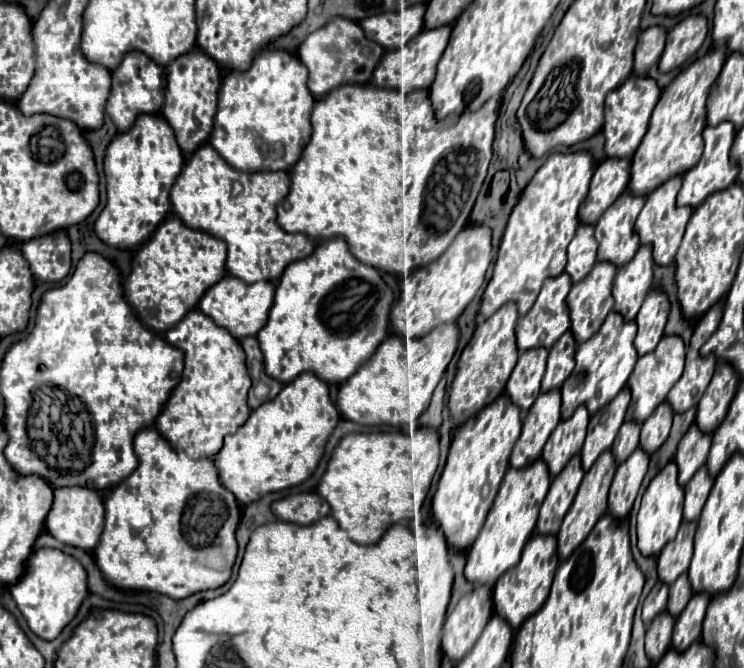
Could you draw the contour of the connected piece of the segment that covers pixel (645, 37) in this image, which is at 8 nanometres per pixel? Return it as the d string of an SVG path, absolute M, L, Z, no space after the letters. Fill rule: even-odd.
M647 27L641 31L635 47L635 75L647 75L649 67L659 61L665 47L667 31L663 27Z

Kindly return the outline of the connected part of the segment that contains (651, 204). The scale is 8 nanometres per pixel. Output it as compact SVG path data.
M675 175L671 179L667 179L663 185L659 185L657 189L653 189L647 197L645 197L645 207L641 209L637 223L635 223L635 231L641 237L641 243L649 243L653 247L653 259L657 265L671 265L677 253L677 247L681 243L685 225L693 213L691 207L677 207L675 197L677 191L681 187L681 175Z

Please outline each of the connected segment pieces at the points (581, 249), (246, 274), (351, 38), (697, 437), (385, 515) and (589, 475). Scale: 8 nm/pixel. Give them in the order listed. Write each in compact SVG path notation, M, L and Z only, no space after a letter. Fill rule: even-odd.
M581 223L577 233L567 249L567 267L565 271L571 275L573 283L581 281L597 261L597 241L593 237L593 225Z
M203 143L197 151L193 151L187 157L183 171L175 179L175 185L171 189L171 205L173 205L173 213L187 227L205 231L227 243L227 269L231 275L237 275L245 283L255 283L255 281L263 281L263 279L277 281L281 277L281 271L289 263L309 257L315 249L315 241L311 237L307 237L303 233L287 233L277 223L275 209L277 209L277 203L287 195L289 183L291 181L289 181L287 171L255 171L255 173L237 171L229 163L225 163L225 159L221 159L221 155L217 155L217 151L209 143ZM233 181L239 181L243 185L243 191L237 197L231 195Z
M331 17L327 25L313 31L297 51L299 59L309 69L309 91L315 99L327 95L331 89L345 85L345 83L369 83L373 69L377 67L383 47L375 41L367 41L361 25L347 17Z
M695 423L687 429L683 439L679 441L677 453L675 453L675 463L679 467L679 483L685 485L693 473L705 465L707 453L711 447L711 435L701 431Z
M415 427L411 433L349 433L335 447L317 493L331 505L331 515L355 543L377 543L387 527L405 520L412 533L415 529L425 533L421 508L437 463L437 429Z
M609 449L609 451L605 451L605 455L601 455L601 459L597 459L597 463L593 463L593 467L585 473L585 477L583 477L583 481L581 481L581 485L579 485L579 491L577 491L577 495L575 495L575 501L573 501L573 505L569 507L569 511L567 511L567 515L565 515L563 523L561 523L561 529L559 529L559 533L557 533L557 543L559 543L557 553L559 553L559 559L561 559L561 561L565 561L565 559L571 555L571 551L589 535L589 531L593 529L593 525L597 523L597 519L607 511L605 487L603 487L603 485L605 485L605 481L611 481L615 469L617 469L617 463L615 463L615 457L613 457L613 453L611 453L611 449Z

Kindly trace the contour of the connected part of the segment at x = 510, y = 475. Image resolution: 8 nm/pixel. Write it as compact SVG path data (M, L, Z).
M537 459L531 465L521 467L521 469L513 469L513 467L507 469L501 481L499 493L495 497L495 503L485 519L485 525L481 533L477 535L475 543L467 549L467 565L465 565L467 581L487 583L489 587L493 587L499 575L503 575L509 567L517 565L523 545L535 531L535 521L539 515L541 499L545 499L549 485L551 485L551 475L543 459Z

